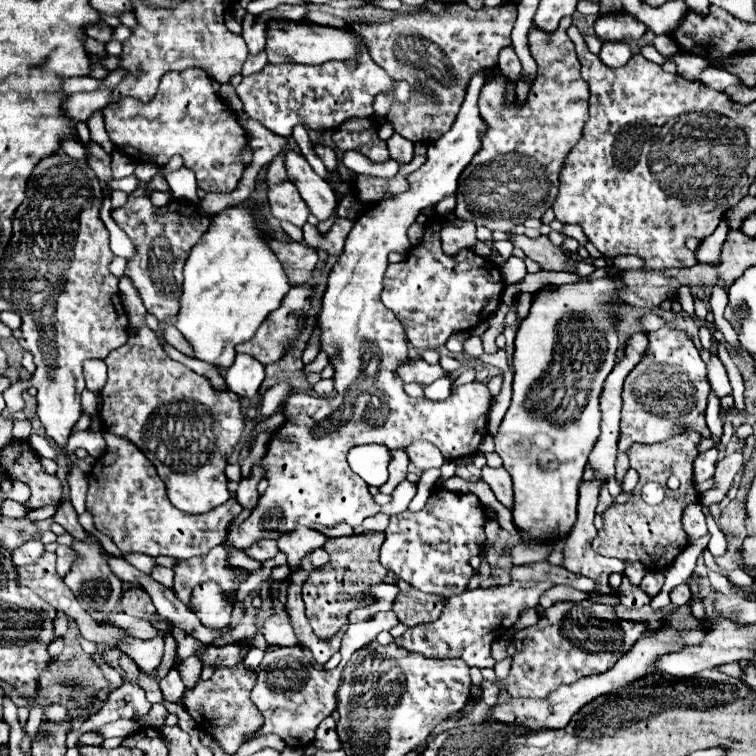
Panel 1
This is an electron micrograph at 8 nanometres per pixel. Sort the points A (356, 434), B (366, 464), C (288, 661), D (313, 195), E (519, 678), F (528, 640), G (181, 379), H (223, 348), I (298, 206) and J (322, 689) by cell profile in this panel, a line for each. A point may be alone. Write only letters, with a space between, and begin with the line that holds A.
A
B
C J
D
E F
G
H
I

